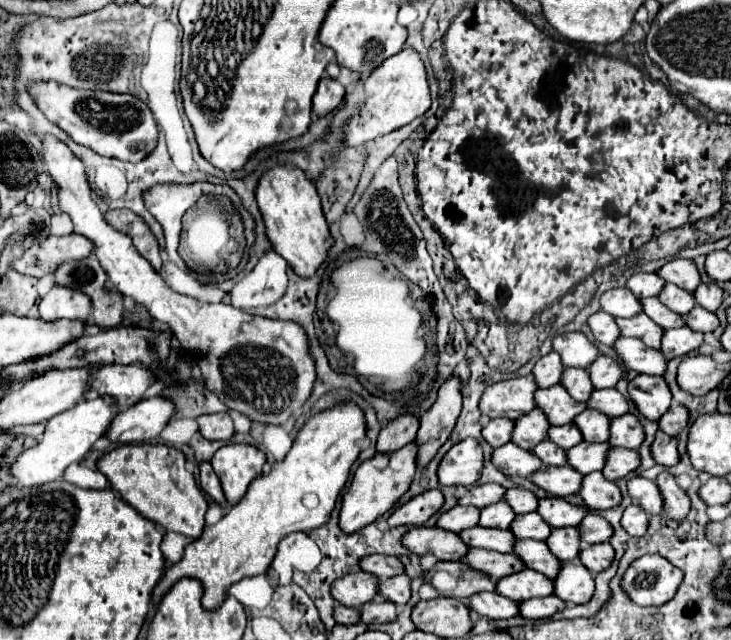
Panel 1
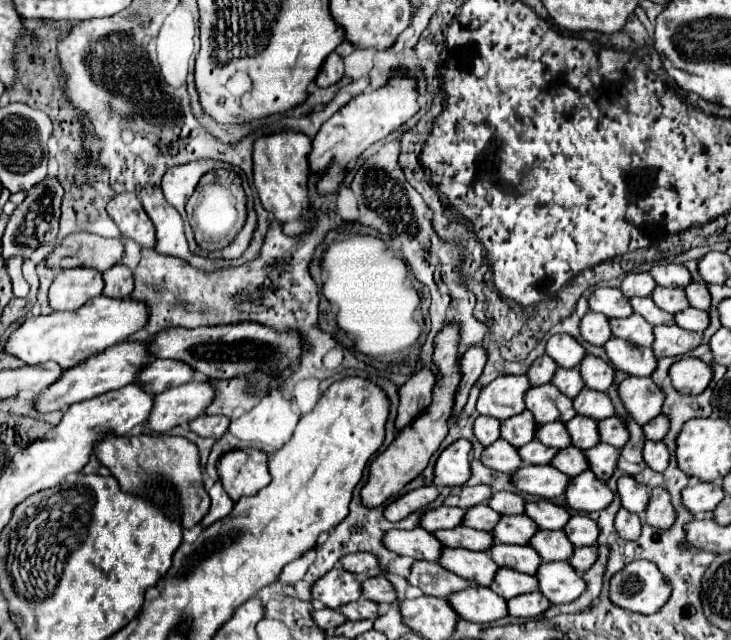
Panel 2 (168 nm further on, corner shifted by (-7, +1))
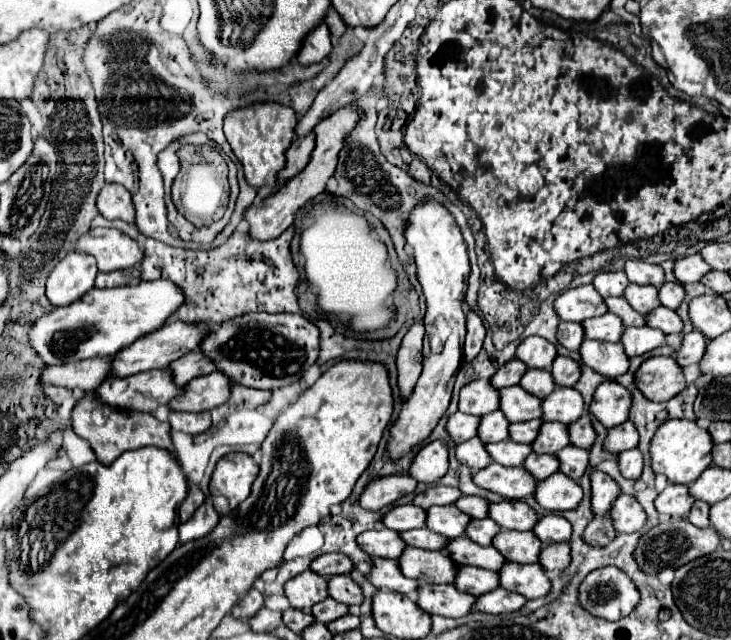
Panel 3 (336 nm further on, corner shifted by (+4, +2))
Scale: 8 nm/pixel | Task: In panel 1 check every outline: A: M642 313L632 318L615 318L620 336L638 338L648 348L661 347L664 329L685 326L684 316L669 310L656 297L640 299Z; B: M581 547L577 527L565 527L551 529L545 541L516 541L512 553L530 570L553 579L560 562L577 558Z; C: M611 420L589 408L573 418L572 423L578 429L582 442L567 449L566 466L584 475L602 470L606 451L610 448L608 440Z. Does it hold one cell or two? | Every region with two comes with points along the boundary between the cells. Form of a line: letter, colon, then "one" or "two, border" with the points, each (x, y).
A: two, border (642, 313), (653, 320), (664, 328)
B: two, border (545, 541), (544, 544), (549, 551), (560, 561)
C: two, border (582, 441), (587, 441), (590, 444), (594, 442), (607, 442)

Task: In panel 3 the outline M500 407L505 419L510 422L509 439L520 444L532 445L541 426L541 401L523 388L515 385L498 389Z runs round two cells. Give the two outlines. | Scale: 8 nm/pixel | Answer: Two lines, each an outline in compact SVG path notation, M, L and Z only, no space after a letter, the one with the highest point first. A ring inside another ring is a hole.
M515 385L498 389L500 407L505 419L510 423L526 422L527 420L541 419L541 401L523 388Z
M540 419L510 423L509 439L520 444L532 445L533 440L537 438L537 435L539 435L541 423Z

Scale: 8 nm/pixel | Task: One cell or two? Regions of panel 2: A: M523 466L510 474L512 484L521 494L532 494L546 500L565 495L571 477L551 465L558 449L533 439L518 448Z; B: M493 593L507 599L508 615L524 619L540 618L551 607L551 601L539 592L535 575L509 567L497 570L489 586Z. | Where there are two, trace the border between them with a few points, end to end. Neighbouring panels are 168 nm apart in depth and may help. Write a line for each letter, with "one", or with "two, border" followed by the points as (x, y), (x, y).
A: two, border (523, 464), (537, 464), (550, 464)
B: two, border (538, 592), (517, 594), (507, 600)

